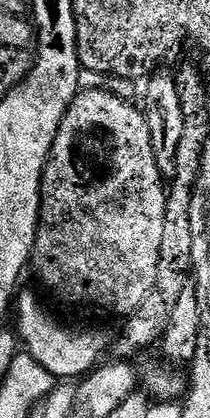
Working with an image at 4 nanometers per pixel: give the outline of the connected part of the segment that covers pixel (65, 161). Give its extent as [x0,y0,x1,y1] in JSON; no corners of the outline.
[30,89,166,317]

